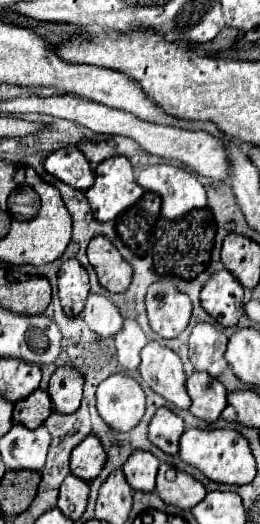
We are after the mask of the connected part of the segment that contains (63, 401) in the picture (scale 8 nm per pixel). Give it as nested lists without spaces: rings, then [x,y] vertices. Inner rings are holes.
[[[61,367],[53,373],[49,381],[49,397],[53,403],[53,411],[59,415],[75,413],[81,403],[81,389],[83,389],[83,377],[71,369],[71,367]]]

